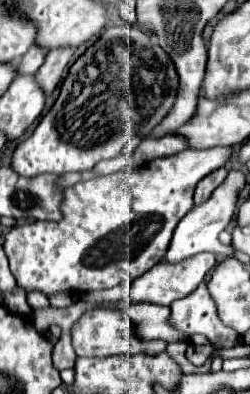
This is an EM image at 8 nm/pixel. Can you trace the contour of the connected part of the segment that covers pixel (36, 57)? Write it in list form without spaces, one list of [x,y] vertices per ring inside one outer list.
[[[32,46],[32,48],[18,60],[18,64],[16,64],[16,72],[18,72],[18,74],[34,74],[34,72],[42,66],[44,56],[46,56],[44,50],[40,52],[38,46]]]

